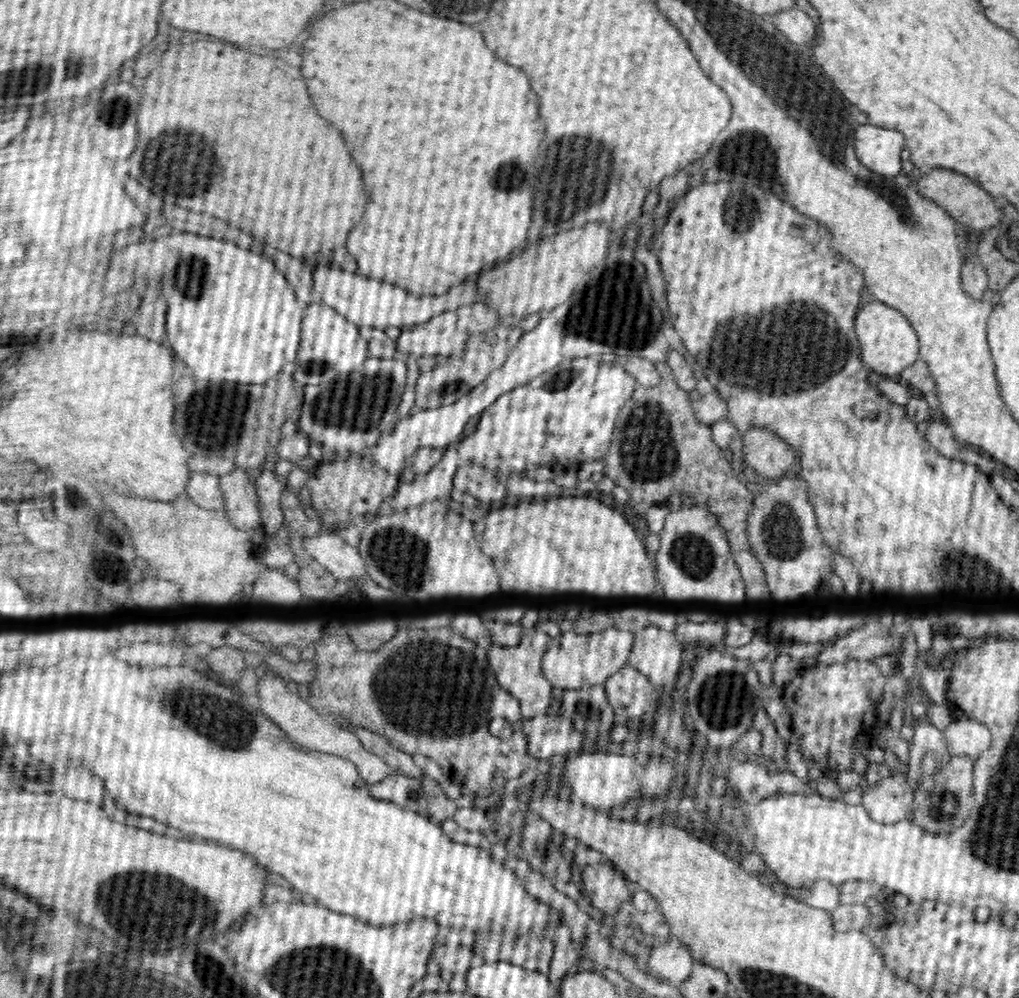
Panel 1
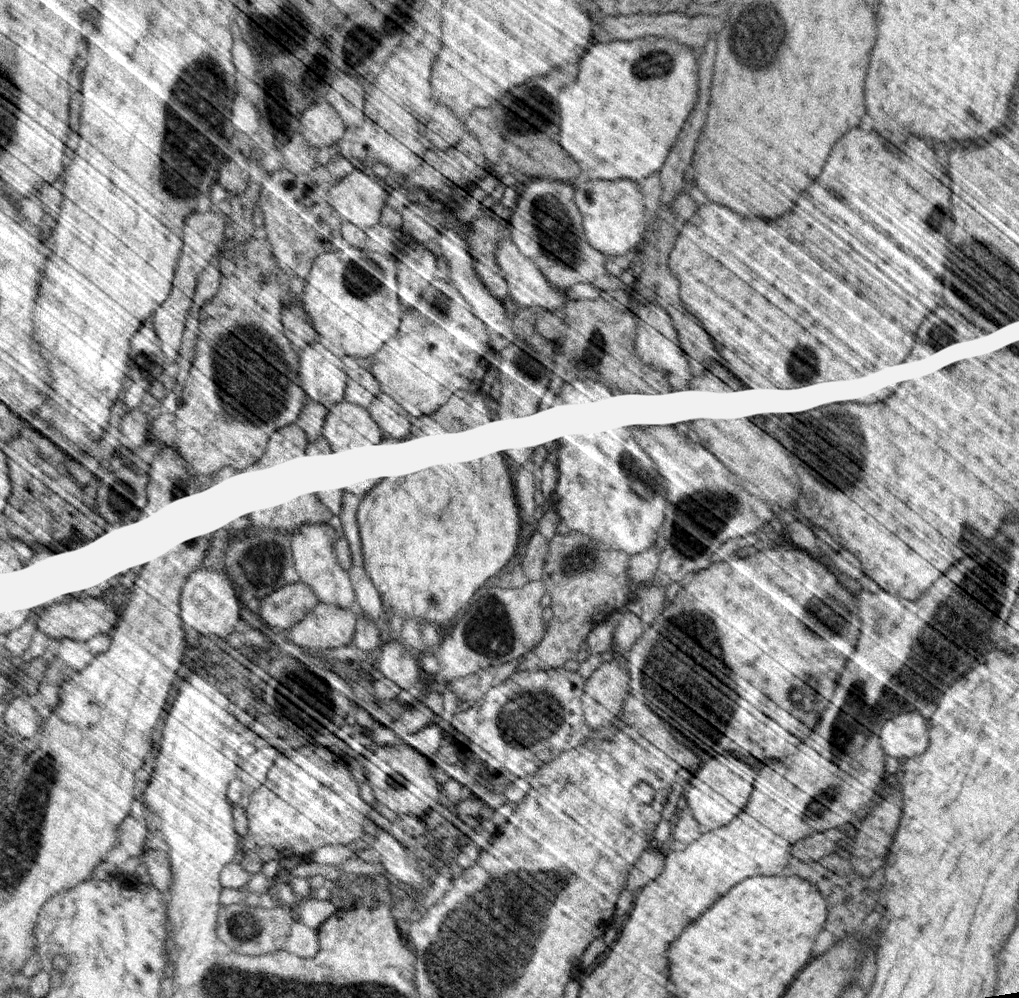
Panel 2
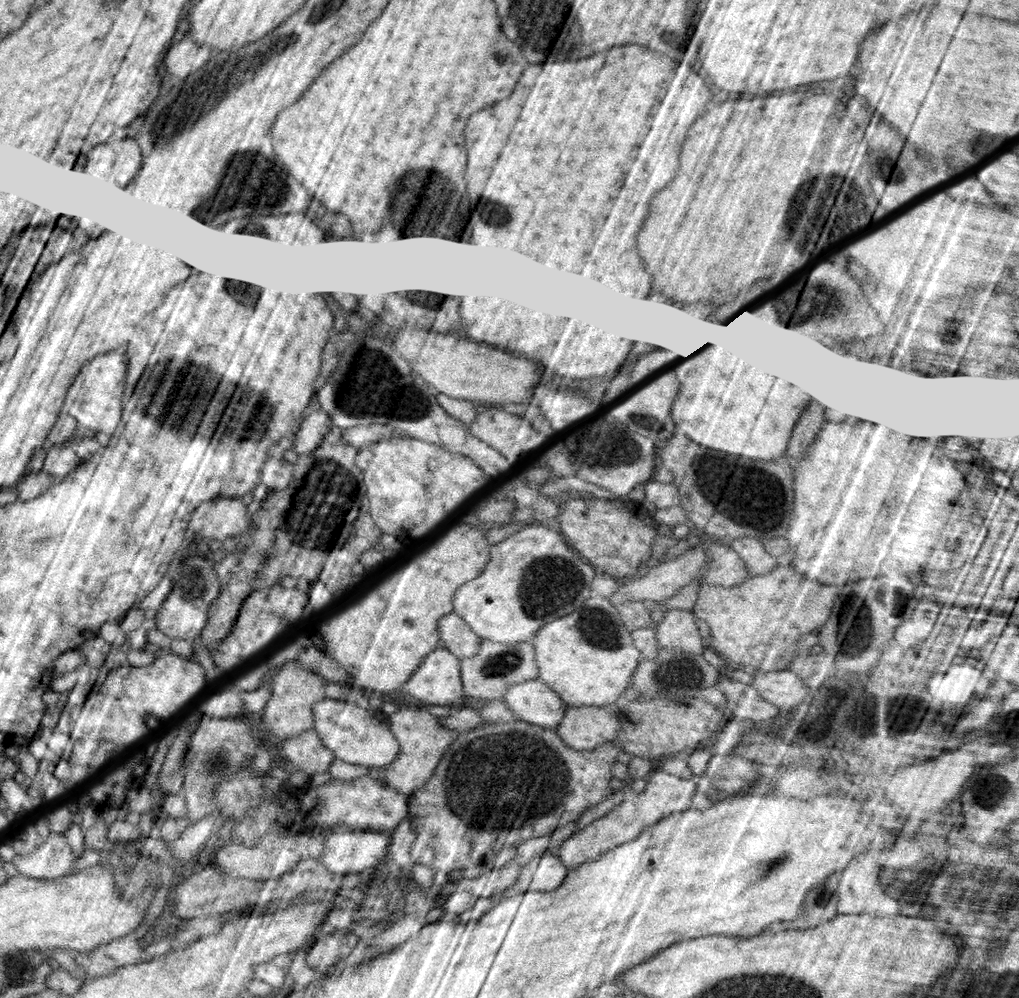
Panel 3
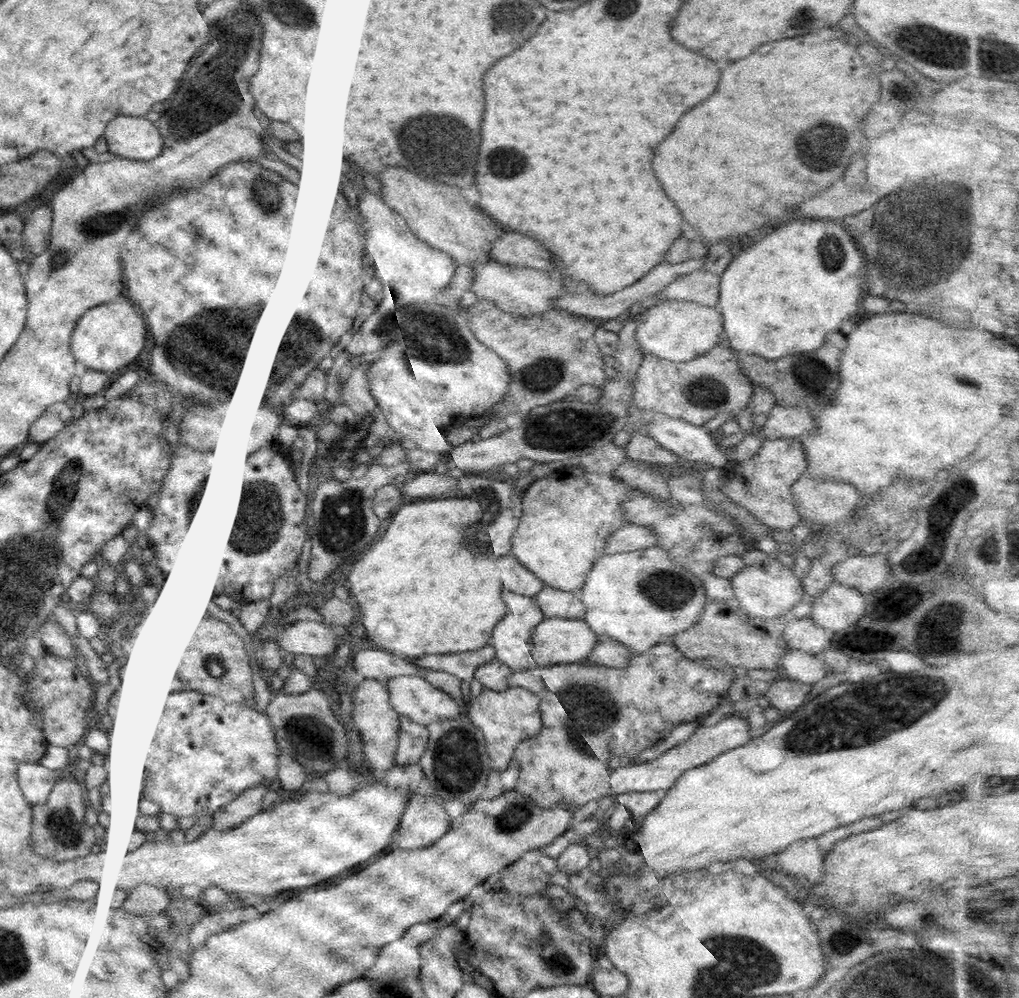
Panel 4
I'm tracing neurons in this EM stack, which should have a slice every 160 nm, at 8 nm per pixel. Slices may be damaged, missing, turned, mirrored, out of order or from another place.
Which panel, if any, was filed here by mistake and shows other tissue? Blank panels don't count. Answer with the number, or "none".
none

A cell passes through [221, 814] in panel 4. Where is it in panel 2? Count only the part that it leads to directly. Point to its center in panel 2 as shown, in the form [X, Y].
[251, 773]

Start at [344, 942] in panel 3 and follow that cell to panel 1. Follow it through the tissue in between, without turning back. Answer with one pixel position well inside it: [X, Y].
[603, 887]

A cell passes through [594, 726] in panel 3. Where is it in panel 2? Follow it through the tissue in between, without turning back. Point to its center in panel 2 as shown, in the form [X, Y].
[298, 328]

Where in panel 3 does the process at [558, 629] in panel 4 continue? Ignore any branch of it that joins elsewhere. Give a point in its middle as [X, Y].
[532, 702]

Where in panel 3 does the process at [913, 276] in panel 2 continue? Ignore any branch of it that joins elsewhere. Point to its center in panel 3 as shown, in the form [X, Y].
[561, 177]

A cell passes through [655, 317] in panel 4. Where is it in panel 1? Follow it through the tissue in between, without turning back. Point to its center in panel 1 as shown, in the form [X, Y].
[328, 346]

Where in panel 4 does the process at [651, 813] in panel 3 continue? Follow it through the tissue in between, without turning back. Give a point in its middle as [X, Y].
[708, 742]

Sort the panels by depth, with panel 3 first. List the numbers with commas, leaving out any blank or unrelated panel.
3, 1, 2, 4

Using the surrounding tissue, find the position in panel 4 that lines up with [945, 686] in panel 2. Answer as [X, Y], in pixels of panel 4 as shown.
[171, 95]

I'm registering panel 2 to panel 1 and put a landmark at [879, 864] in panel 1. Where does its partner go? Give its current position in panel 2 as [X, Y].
[177, 870]

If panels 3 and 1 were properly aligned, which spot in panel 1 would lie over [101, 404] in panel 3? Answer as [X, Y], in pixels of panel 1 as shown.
[871, 355]

